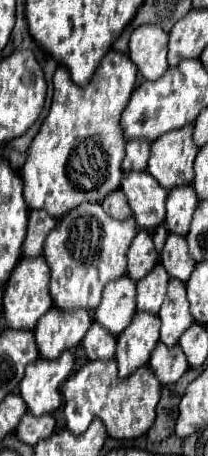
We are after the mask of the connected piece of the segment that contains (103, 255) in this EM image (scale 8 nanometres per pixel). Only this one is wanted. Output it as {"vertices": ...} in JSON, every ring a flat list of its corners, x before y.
{"vertices":[[83,204,65,214,43,246,43,258,51,270,49,294,53,306,63,312,75,308,95,310,101,302,103,286,125,274,127,250,137,230,133,218,115,220,103,212,101,204]]}

